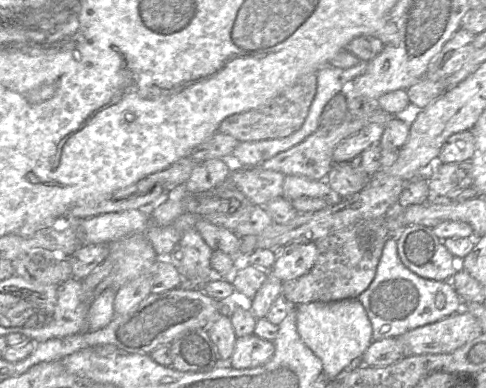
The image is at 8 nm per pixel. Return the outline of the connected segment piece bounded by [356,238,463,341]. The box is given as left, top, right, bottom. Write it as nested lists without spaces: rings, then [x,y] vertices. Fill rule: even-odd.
[[[394,238],[387,239],[373,281],[356,299],[363,305],[371,322],[373,341],[399,337],[409,330],[435,323],[463,309],[463,301],[450,281],[422,278],[402,263]],[[439,293],[446,297],[442,309],[435,306],[435,297]]]

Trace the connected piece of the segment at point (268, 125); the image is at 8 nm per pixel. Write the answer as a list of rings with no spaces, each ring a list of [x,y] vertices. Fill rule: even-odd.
[[[311,72],[299,78],[293,85],[268,103],[224,119],[218,128],[233,136],[239,142],[259,141],[283,138],[296,132],[304,123],[317,90],[317,72]]]

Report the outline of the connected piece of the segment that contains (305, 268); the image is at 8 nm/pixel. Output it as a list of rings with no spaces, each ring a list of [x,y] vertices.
[[[315,242],[289,243],[281,249],[270,249],[276,253],[276,260],[270,269],[281,282],[298,278],[308,273],[317,258]]]

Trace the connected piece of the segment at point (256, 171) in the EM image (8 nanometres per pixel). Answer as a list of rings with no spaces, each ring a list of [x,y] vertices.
[[[239,167],[231,171],[229,178],[253,205],[263,206],[269,200],[283,196],[285,175],[282,173],[261,168]]]

